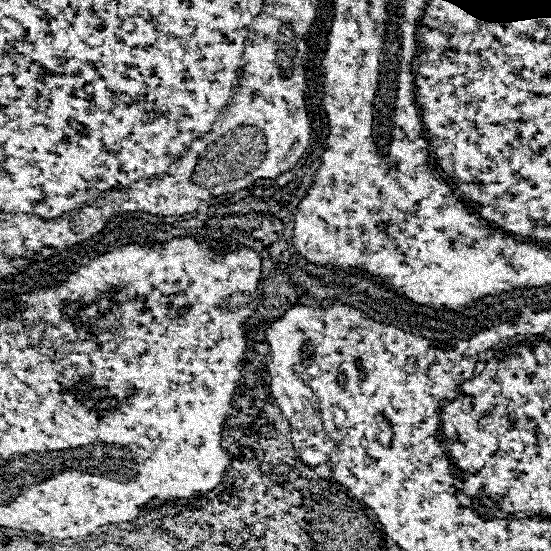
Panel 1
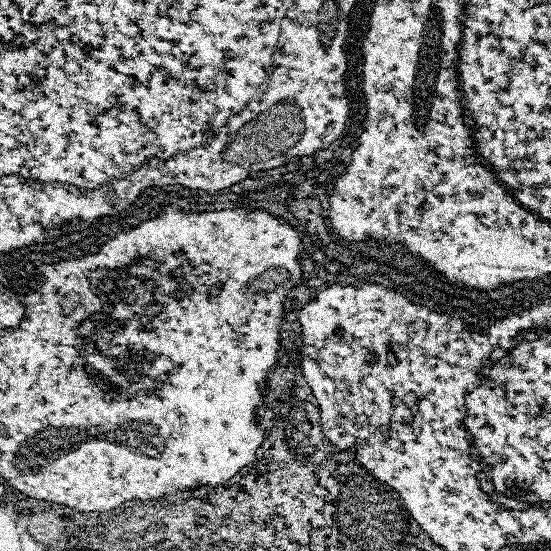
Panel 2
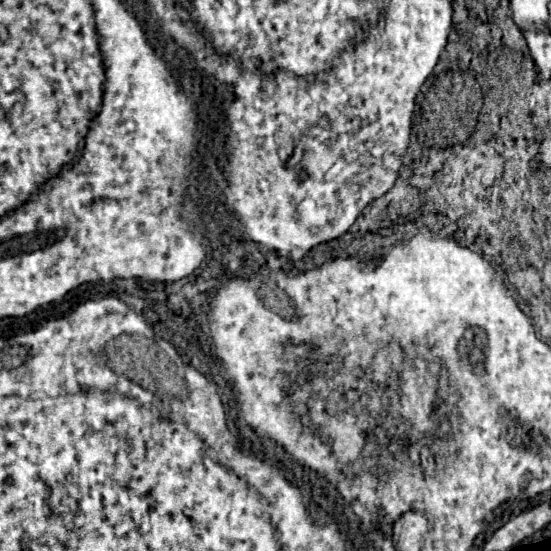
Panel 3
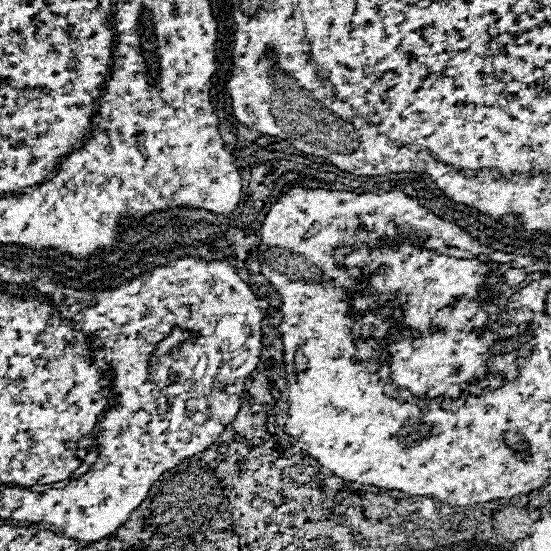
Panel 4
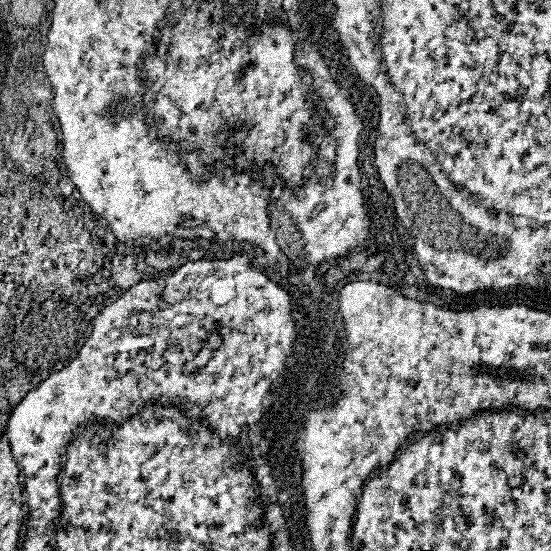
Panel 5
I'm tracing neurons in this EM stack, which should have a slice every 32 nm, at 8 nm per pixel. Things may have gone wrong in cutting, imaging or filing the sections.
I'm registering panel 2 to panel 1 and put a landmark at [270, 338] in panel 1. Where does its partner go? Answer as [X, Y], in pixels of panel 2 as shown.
[302, 318]

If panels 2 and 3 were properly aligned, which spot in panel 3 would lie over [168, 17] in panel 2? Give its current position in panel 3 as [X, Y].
[79, 502]

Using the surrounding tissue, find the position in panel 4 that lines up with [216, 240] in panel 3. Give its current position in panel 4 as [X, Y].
[219, 234]

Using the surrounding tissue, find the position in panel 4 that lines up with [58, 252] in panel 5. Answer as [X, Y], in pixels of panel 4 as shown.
[268, 491]

